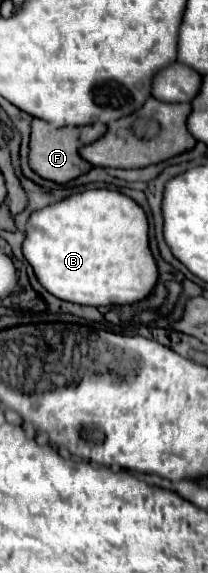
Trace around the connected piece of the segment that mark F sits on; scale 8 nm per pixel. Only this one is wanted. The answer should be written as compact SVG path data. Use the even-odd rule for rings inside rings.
M32 119L30 123L30 169L42 179L50 179L54 183L68 183L70 179L92 169L88 161L78 155L78 149L90 141L96 141L106 129L102 123L82 125L82 127L54 127L42 119Z

